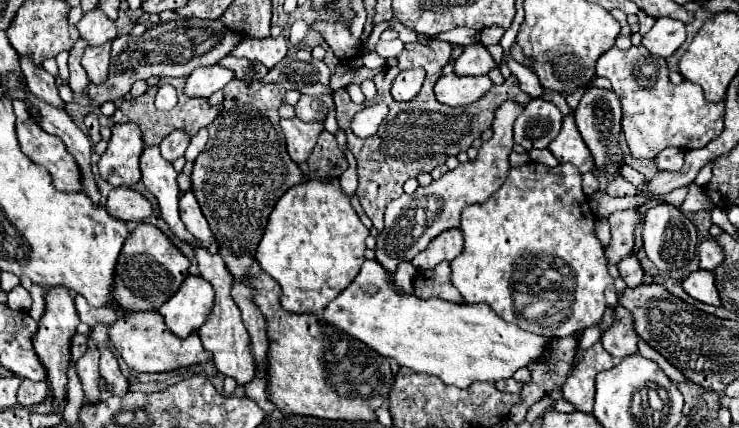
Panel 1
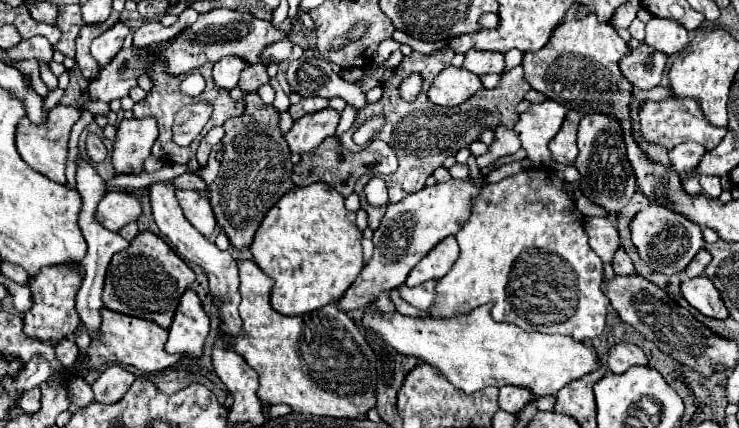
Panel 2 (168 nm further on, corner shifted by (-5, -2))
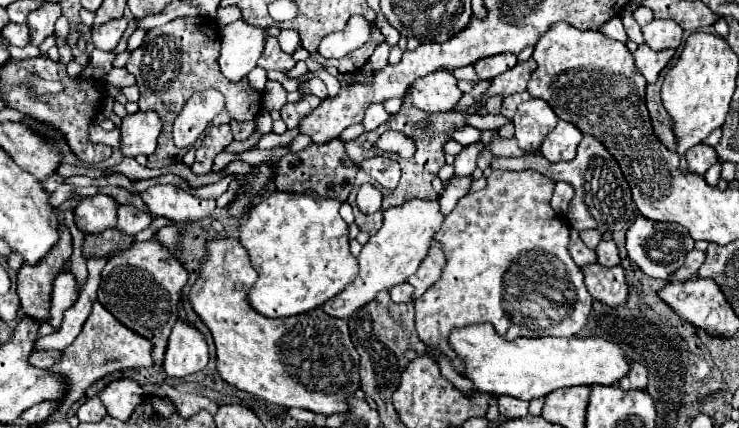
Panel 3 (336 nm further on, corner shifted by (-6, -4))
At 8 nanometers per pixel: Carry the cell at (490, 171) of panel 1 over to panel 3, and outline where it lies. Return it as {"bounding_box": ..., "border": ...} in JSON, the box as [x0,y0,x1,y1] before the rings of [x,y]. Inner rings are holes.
{"bounding_box":[323,199,445,319],"border":[[[411,199],[411,201],[403,203],[403,205],[389,207],[383,213],[383,227],[377,231],[377,235],[373,235],[363,245],[363,251],[357,257],[357,261],[359,261],[357,279],[349,287],[345,287],[345,291],[341,291],[333,299],[329,299],[323,305],[323,311],[333,315],[333,317],[349,319],[359,307],[373,301],[379,291],[391,289],[395,285],[405,283],[407,277],[413,275],[413,271],[417,271],[417,267],[425,259],[427,251],[431,249],[431,243],[435,241],[435,235],[441,229],[443,219],[445,217],[443,217],[443,213],[439,209],[437,199],[433,199],[433,201]]]}

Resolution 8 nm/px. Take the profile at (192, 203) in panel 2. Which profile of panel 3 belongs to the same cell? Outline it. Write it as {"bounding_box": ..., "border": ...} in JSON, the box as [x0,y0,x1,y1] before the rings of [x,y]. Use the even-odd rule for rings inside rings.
{"bounding_box":[141,185,215,223],"border":[[[157,185],[141,193],[151,213],[175,223],[201,221],[215,213],[215,199],[199,199],[175,185]]]}

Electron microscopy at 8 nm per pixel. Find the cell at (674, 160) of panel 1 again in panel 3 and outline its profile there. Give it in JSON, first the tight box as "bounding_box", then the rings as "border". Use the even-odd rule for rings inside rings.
{"bounding_box":[685,143,717,175],"border":[[[699,143],[699,145],[691,147],[691,149],[685,153],[685,159],[687,159],[687,165],[689,165],[689,171],[691,171],[691,173],[703,175],[713,163],[717,163],[717,153],[715,153],[713,147]]]}

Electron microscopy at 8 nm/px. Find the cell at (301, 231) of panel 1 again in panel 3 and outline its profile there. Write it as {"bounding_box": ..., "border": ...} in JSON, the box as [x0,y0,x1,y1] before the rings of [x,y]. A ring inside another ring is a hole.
{"bounding_box":[239,191,359,317],"border":[[[275,191],[269,199],[263,199],[241,219],[239,233],[241,245],[251,257],[251,265],[257,269],[259,279],[249,291],[249,301],[255,311],[265,317],[291,317],[321,307],[327,299],[339,295],[359,273],[359,263],[349,251],[349,227],[339,215],[341,203],[327,199],[311,191],[309,193],[285,193]]]}

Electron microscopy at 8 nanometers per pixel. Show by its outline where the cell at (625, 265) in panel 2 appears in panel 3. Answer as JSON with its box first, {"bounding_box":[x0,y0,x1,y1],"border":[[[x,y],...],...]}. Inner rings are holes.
{"bounding_box":[597,239,621,267],"border":[[[603,239],[599,245],[597,245],[597,257],[599,257],[599,263],[603,267],[615,267],[615,265],[621,265],[621,257],[619,257],[619,249],[615,245],[613,239]]]}

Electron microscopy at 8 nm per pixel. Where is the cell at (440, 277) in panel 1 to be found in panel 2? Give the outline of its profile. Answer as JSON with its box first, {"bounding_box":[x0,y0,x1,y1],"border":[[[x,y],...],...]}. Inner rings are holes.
{"bounding_box":[398,281,436,313],"border":[[[428,281],[428,283],[422,283],[418,287],[408,287],[404,283],[404,285],[398,287],[398,291],[400,291],[404,301],[408,301],[410,305],[414,305],[422,313],[426,313],[432,307],[432,301],[434,301],[434,295],[436,295],[434,287],[436,287],[436,281]]]}

